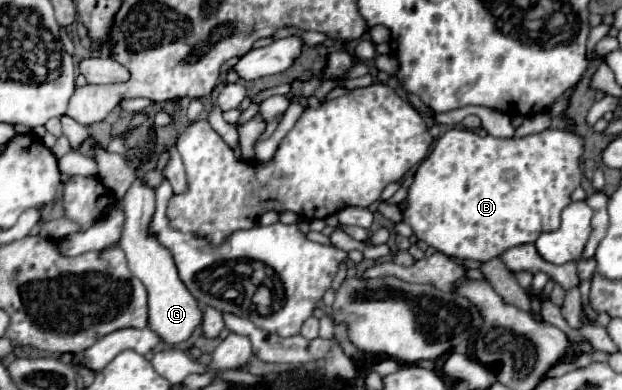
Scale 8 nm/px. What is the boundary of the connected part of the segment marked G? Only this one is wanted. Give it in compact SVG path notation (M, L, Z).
M135 182L123 200L125 210L125 230L119 246L127 254L129 270L145 284L149 292L149 328L155 330L165 342L179 344L191 336L195 326L201 322L201 310L197 306L197 300L191 296L191 292L185 288L185 284L179 280L175 262L165 250L157 238L147 236L147 224L155 210L155 192L141 182Z

